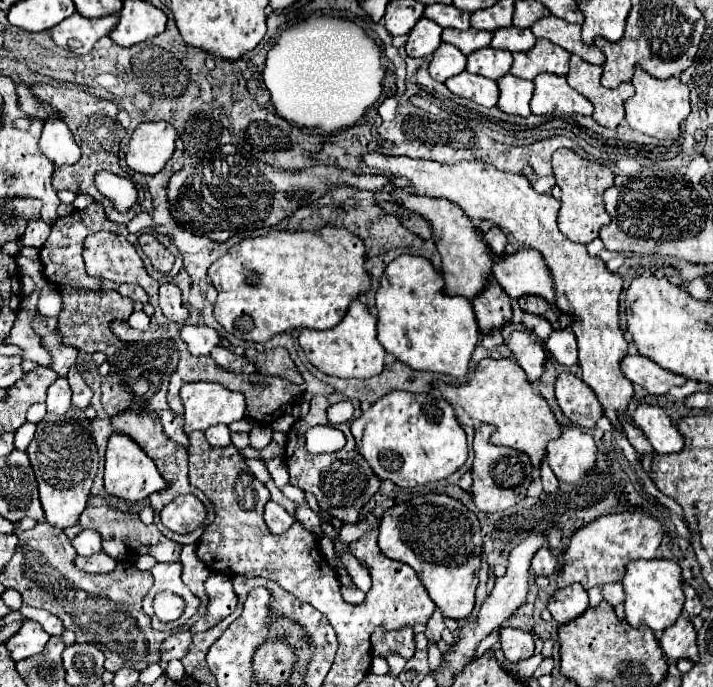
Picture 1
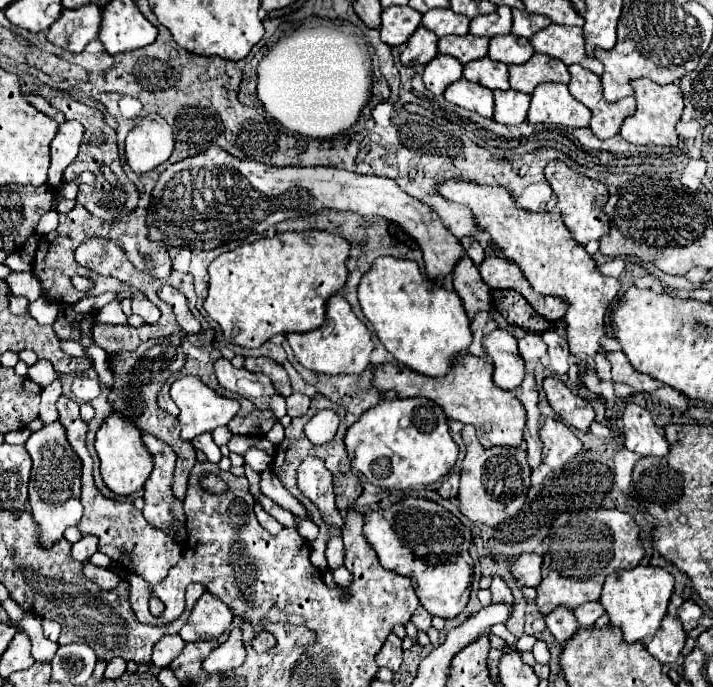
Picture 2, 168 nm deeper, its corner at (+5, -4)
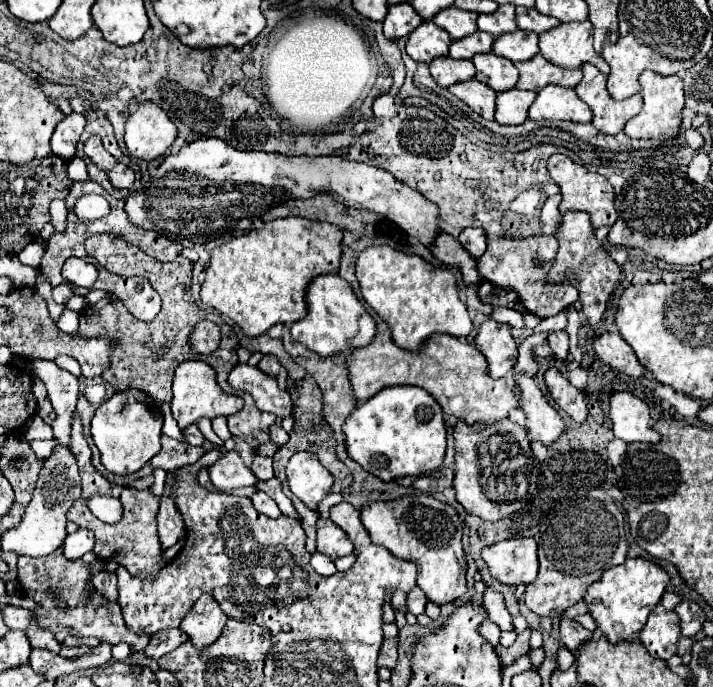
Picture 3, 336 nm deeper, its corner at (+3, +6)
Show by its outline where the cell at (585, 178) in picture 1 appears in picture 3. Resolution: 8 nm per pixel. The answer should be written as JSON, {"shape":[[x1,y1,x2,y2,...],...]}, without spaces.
{"shape":[[552,154,548,158,548,172,552,176,552,180,560,186,562,192,562,202,560,202,560,212,564,210,580,210,580,212,588,212,590,214,590,222,592,228,602,228,602,226,612,226,618,218,616,210,614,210,614,190,610,186,610,182,596,174,596,172,588,172,584,166,572,162,568,156,564,154]]}

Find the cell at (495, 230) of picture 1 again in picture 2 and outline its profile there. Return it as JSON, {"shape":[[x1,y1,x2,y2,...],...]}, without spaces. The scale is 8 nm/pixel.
{"shape":[[470,236,462,238,462,240,460,240,460,244,462,244,464,252,470,256,470,260,472,260,476,266,480,266,480,264,482,264,482,260,484,260,484,248,482,248,474,238,470,238]]}

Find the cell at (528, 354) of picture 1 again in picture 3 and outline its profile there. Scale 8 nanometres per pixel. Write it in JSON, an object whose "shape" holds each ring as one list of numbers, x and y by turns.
{"shape":[[488,318,476,336,476,348,488,360,488,374,492,378,504,378,518,358,518,344,512,338,508,324,498,324]]}

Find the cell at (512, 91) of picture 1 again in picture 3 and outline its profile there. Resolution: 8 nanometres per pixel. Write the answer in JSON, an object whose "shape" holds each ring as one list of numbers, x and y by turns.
{"shape":[[518,88,506,90,496,98,496,122,500,124,522,124,528,116,528,108,534,102,534,92,524,92]]}

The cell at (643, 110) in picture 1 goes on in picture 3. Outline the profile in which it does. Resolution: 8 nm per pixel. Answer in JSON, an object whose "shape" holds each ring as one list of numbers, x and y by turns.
{"shape":[[644,70,640,74,640,86,642,86,642,98,644,106,638,116,630,118,630,122,624,126,624,132,630,138,658,138,664,142,672,140,680,132,680,122,682,122,682,108,684,108,684,90,682,90,682,80,678,76,660,76,652,70]]}

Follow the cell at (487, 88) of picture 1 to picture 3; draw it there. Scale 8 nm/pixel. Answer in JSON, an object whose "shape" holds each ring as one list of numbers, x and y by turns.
{"shape":[[472,78,468,82,458,82,448,88,454,96,458,96,462,102,466,102,474,112,478,112,482,118,492,120,494,118,494,100,496,92,492,92,490,86,484,86,484,82]]}

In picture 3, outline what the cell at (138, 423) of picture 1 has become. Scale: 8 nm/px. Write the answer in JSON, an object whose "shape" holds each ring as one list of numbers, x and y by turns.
{"shape":[[162,434,162,450,150,460,150,464,154,470,156,468,174,470,186,464,194,464,202,454,204,454,202,446,188,446,186,442,178,442]]}

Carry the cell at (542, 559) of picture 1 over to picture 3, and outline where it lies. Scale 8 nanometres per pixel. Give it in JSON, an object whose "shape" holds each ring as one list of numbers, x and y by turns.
{"shape":[[534,538,504,540,482,550,492,576,504,584,530,584,538,574,538,542]]}

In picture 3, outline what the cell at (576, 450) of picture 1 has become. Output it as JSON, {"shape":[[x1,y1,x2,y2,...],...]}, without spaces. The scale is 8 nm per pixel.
{"shape":[[516,376,516,384,522,388,520,408,526,412,526,426,530,436,540,440,544,446,552,446,566,432,562,416,556,408,550,406,532,378]]}

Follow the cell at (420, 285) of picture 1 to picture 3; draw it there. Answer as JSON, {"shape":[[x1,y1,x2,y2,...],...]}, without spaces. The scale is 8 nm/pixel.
{"shape":[[370,246,356,262,356,278,362,298,390,326,394,342,404,350,420,350,432,334,466,338,472,332,472,320,458,298,454,274,436,268,416,254,404,254,390,246]]}

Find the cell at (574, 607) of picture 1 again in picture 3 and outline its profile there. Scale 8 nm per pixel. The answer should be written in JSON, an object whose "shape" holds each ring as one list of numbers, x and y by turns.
{"shape":[[562,616,560,618,560,636,562,636,562,644,570,652,576,652,582,642,586,642,588,638,592,638,592,632,584,630,584,626,580,626,576,620]]}

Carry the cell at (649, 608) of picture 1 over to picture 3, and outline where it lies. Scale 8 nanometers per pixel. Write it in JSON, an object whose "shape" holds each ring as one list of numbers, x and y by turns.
{"shape":[[628,558,624,564,606,570,602,578,588,588,584,602,588,604,592,618,598,622,604,636,612,644,620,640,634,640,634,634,644,628,648,614,660,602,668,582,670,576,662,566,646,558]]}

